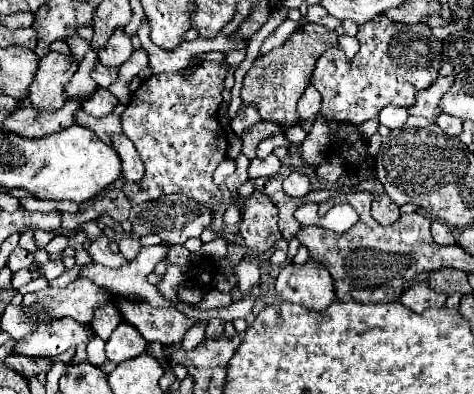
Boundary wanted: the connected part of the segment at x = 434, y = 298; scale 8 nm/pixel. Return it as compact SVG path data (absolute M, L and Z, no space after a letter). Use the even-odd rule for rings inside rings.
M423 280L423 282L417 282L417 284L413 284L411 288L407 288L407 290L401 294L399 300L401 300L401 304L405 304L407 308L413 308L415 312L423 312L423 310L427 310L427 308L431 308L431 306L435 306L435 308L445 306L447 296L441 294L441 292L435 292L435 290L429 286L429 282Z

